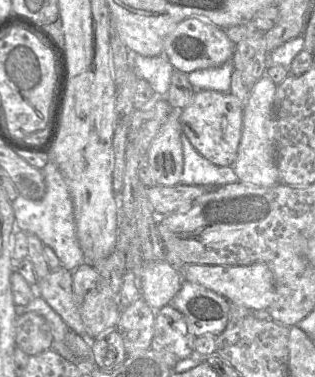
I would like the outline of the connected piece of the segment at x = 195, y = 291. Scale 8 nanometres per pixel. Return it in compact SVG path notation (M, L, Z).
M182 278L178 293L169 302L173 308L182 313L192 333L198 337L204 334L220 335L226 328L230 311L230 302L219 294Z

